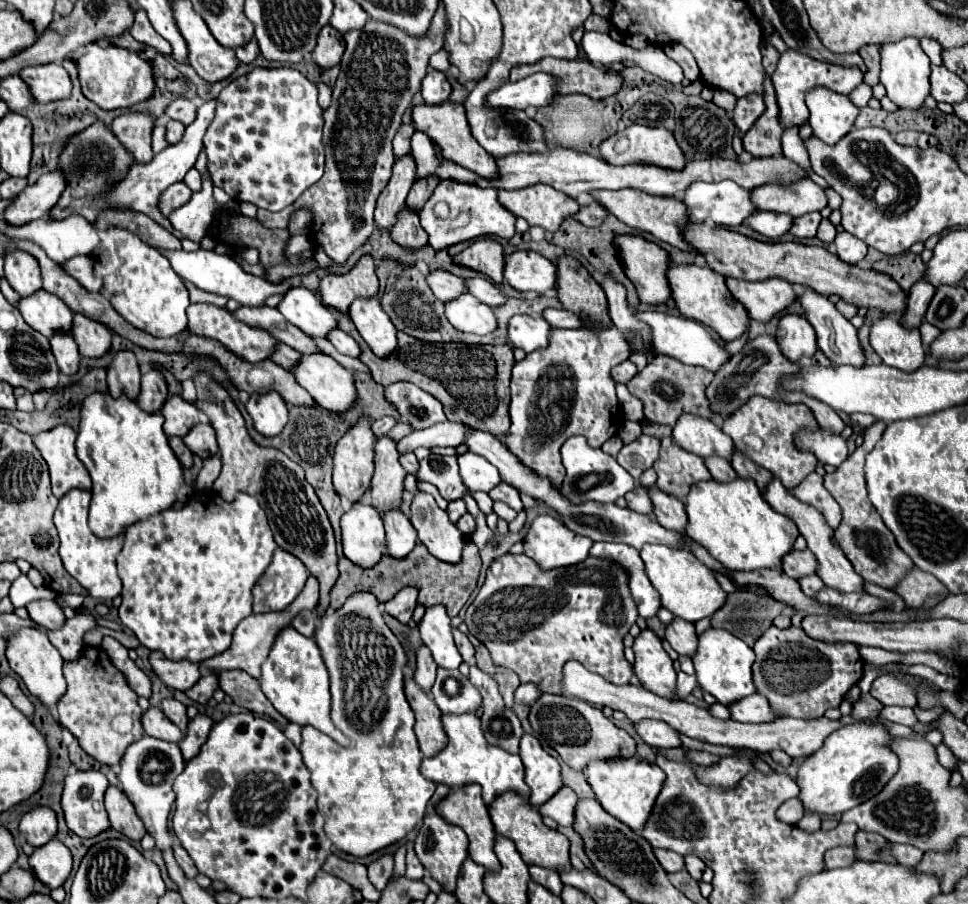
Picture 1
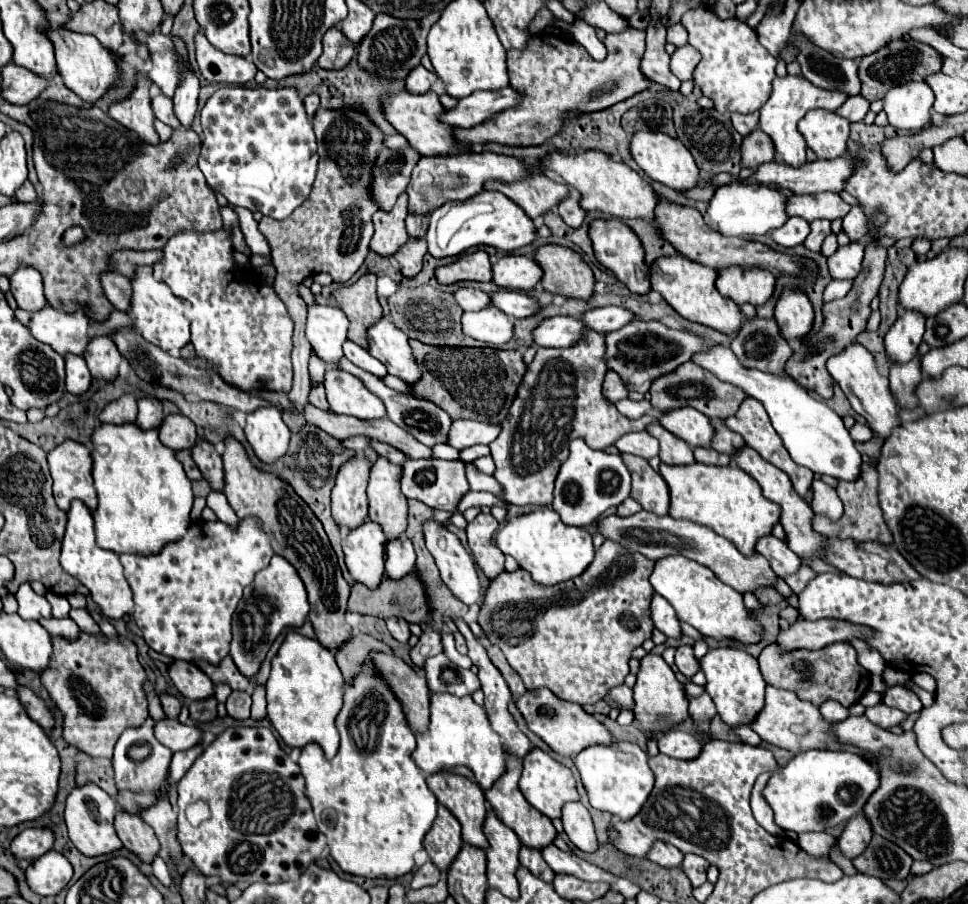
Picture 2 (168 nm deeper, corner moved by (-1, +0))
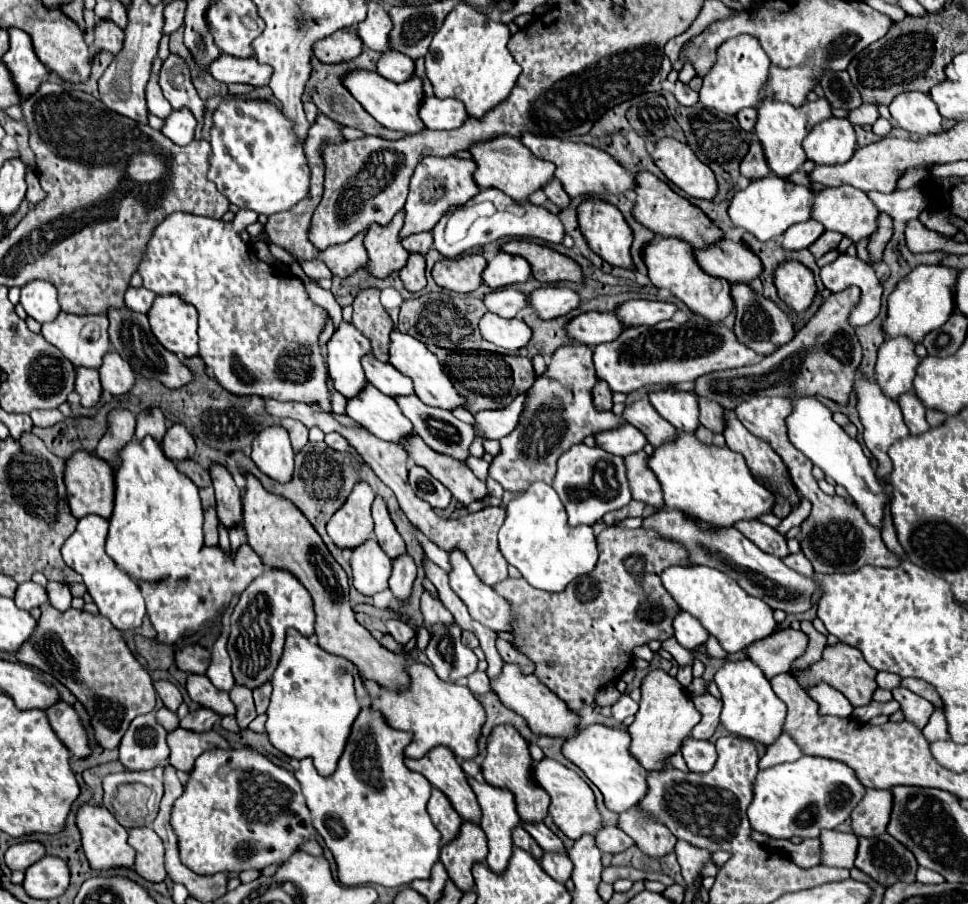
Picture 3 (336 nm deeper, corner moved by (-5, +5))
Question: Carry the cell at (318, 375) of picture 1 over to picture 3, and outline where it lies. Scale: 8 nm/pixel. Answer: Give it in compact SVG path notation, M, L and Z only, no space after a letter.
M366 385L358 397L350 399L346 411L348 417L388 443L402 445L408 437L416 435L410 421L402 415L398 403L372 385Z

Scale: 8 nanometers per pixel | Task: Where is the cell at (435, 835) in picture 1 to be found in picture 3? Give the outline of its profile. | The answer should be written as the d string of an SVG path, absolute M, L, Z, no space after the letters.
M432 789L432 797L428 801L428 813L432 817L434 827L442 835L442 845L450 843L458 835L458 831L460 831L462 817L454 811L454 807L450 805L448 797L442 791Z

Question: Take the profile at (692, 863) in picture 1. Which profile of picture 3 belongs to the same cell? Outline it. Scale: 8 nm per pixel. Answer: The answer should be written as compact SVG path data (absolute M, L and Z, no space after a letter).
M678 841L674 851L676 851L678 863L680 863L680 867L682 867L682 877L684 877L684 881L690 885L690 883L698 877L702 865L704 865L706 859L710 857L710 853L708 853L706 849L692 847L692 845L686 843L686 841Z

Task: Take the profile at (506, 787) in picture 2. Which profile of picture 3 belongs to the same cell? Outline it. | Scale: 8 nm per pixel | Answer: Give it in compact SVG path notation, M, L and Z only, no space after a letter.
M498 725L492 729L488 737L488 747L486 747L486 757L482 761L482 775L484 779L502 789L510 789L516 797L516 811L522 821L534 823L542 821L548 815L548 805L550 797L548 793L534 781L532 775L532 757L528 749L528 741L512 727L512 725Z

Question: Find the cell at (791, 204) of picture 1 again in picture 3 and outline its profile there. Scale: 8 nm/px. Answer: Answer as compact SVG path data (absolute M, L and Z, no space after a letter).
M828 187L828 189L820 191L818 195L814 195L812 219L820 221L830 231L838 231L838 233L850 237L852 243L858 243L864 239L868 241L876 233L878 215L880 215L880 211L870 201L870 197L864 191L854 189L854 187Z

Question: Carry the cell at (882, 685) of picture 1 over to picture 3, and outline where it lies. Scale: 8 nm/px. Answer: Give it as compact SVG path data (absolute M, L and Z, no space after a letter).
M904 687L892 689L892 695L900 703L900 709L902 709L904 717L908 721L912 721L918 729L924 729L926 723L928 723L928 719L930 719L930 715L934 713L932 703L926 701L926 699L922 699L922 697L918 697L918 695L914 695L912 691L908 691Z

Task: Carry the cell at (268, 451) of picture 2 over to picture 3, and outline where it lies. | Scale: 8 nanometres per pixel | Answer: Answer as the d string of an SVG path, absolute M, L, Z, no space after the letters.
M266 427L252 443L252 461L256 467L278 483L286 483L294 471L294 453L290 437L282 427Z

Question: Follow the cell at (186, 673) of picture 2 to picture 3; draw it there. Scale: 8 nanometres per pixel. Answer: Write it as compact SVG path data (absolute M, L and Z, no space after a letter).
M188 675L186 691L192 701L196 701L202 707L212 709L218 715L236 715L236 707L228 697L228 691L216 689L206 675Z

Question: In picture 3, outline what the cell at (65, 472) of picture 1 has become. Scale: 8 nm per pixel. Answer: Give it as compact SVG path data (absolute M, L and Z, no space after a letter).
M86 451L74 453L74 457L66 461L64 483L68 491L70 511L76 519L82 519L86 515L98 515L98 517L110 519L112 507L114 507L114 473L106 461L100 461L98 457Z

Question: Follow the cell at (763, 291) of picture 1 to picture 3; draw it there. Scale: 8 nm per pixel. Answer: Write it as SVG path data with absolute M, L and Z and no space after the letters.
M722 237L718 245L708 245L706 249L694 249L696 263L714 277L726 279L730 283L750 283L760 277L762 263L760 259L740 241Z

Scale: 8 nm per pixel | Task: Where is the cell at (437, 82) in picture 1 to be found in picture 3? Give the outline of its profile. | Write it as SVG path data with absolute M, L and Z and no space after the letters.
M388 51L376 61L376 71L390 81L406 81L414 75L414 61L404 53Z

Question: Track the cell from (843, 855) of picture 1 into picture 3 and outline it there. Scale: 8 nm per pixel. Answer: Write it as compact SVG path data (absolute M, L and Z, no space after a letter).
M868 789L862 801L852 811L852 829L854 835L876 837L886 831L892 811L892 791L886 789Z

